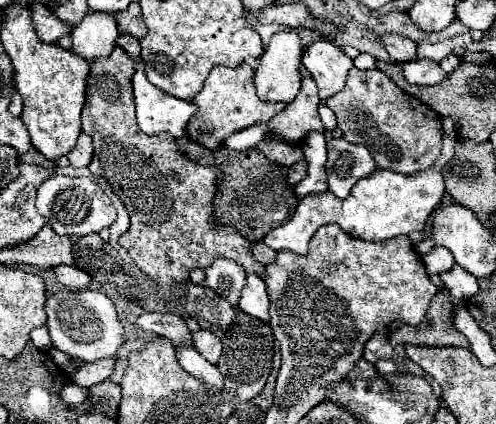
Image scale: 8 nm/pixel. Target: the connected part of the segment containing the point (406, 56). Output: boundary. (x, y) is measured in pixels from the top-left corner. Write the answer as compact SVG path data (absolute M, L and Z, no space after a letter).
M383 36L383 44L385 44L393 62L405 64L409 60L415 60L417 44L413 40L403 38L403 36Z

